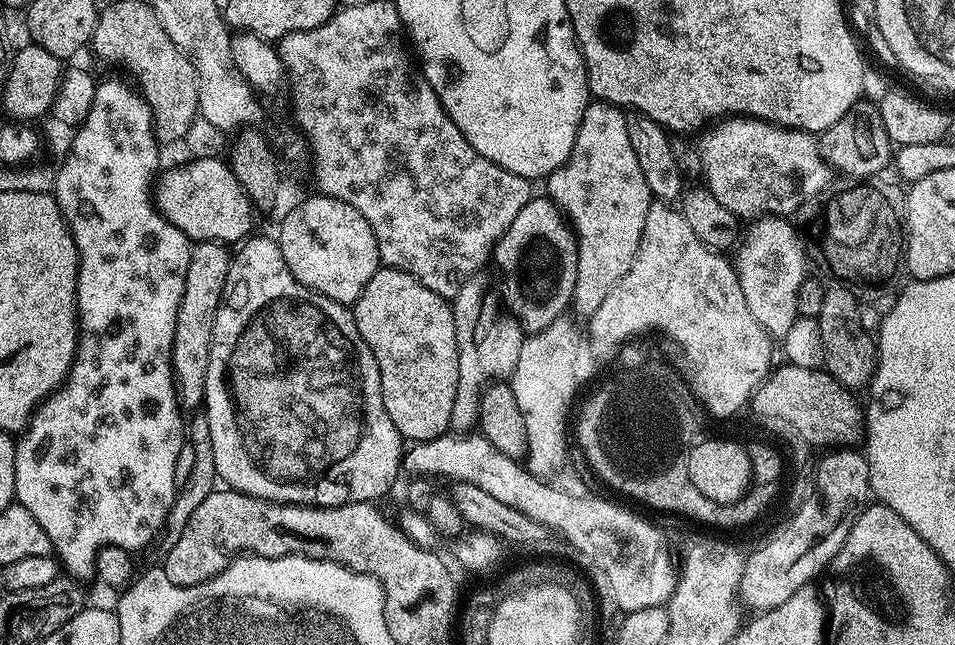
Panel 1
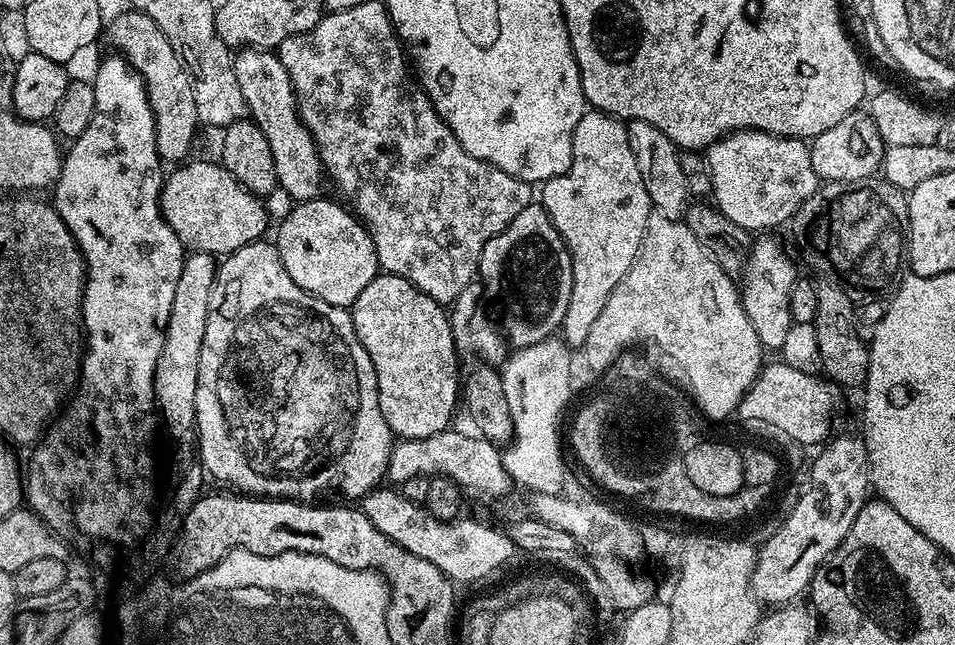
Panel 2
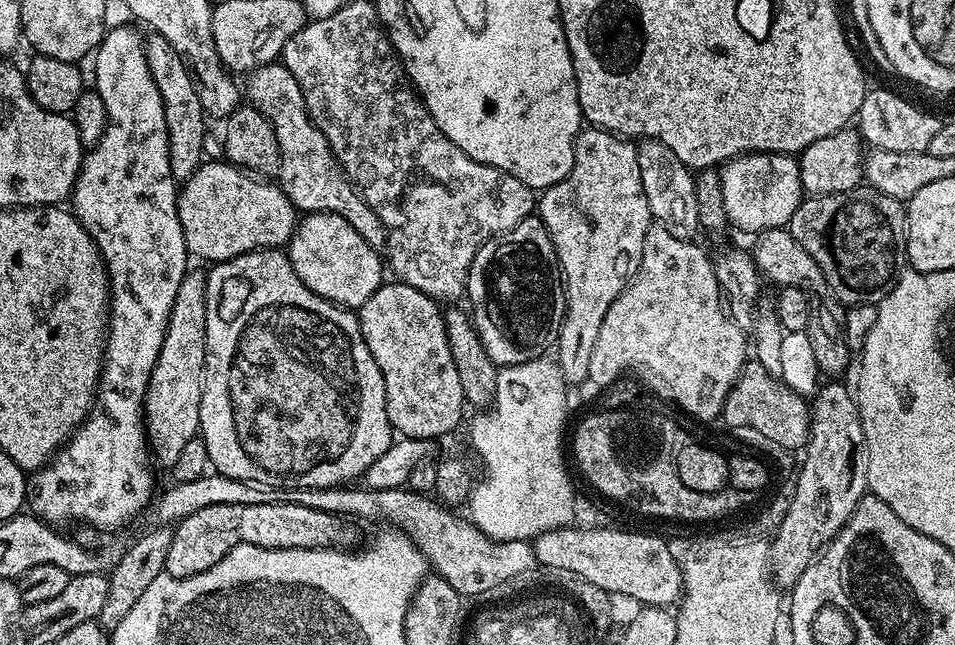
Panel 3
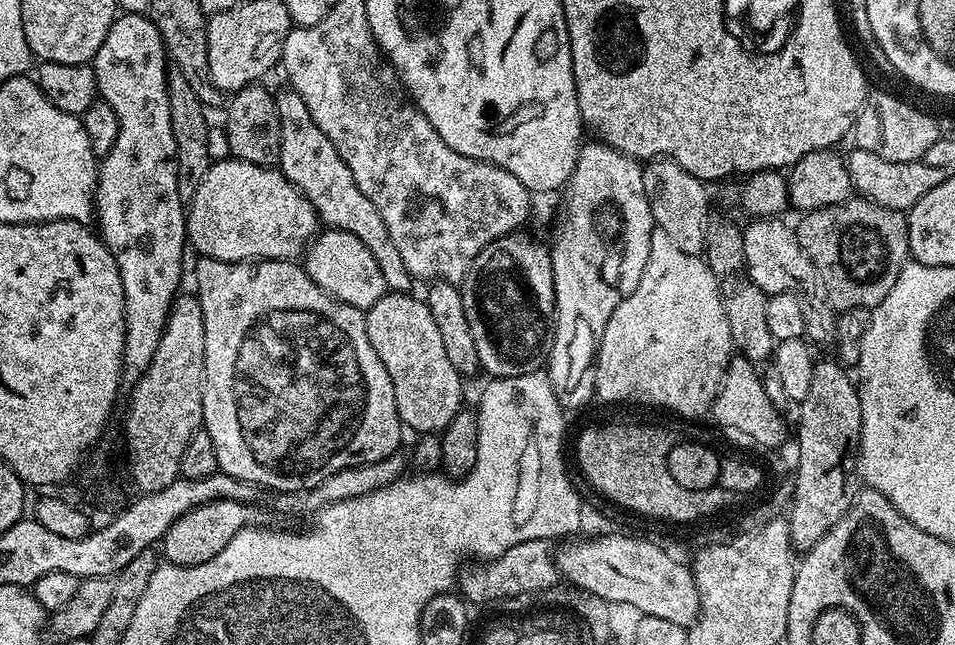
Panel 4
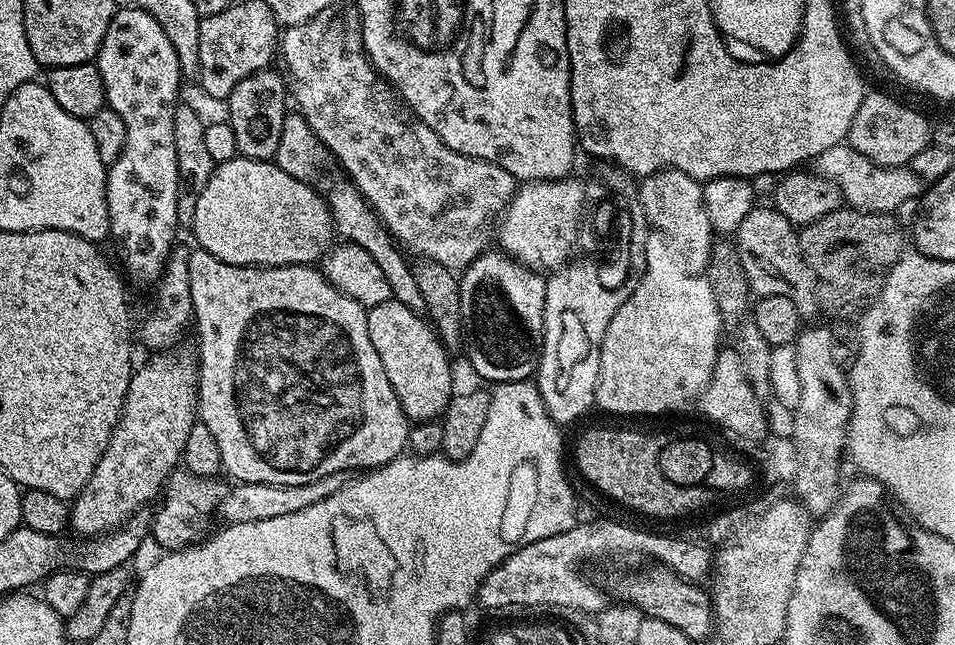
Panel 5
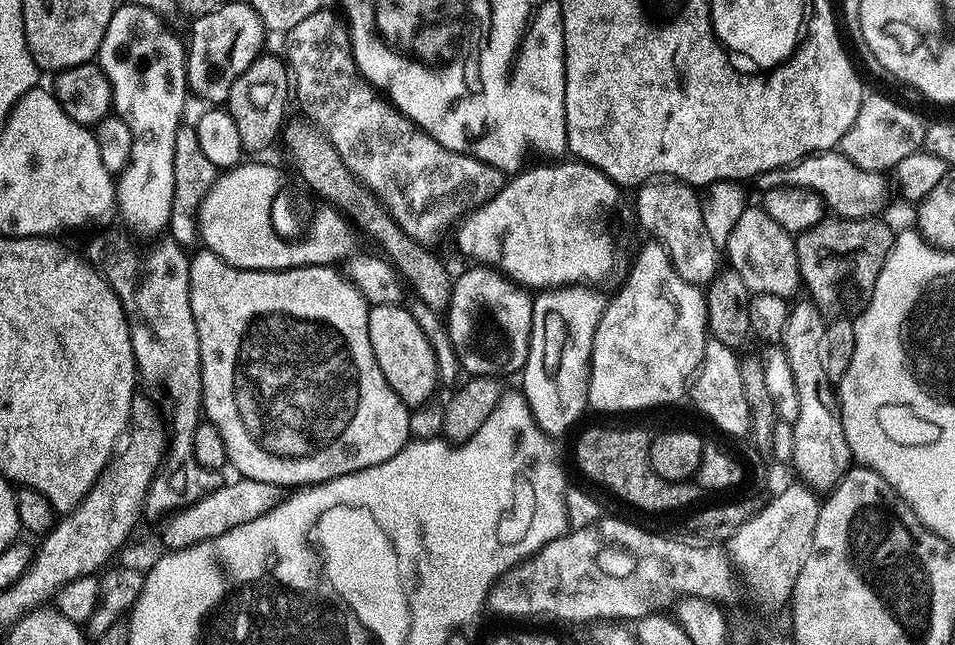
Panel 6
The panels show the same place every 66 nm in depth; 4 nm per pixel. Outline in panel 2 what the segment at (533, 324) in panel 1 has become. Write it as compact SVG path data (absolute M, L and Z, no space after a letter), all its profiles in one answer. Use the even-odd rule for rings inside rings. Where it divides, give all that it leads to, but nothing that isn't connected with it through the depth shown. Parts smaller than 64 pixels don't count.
M528 204L519 212L518 218L514 218L514 222L506 226L506 230L486 242L480 259L478 280L483 285L483 291L500 303L500 308L504 311L502 328L506 333L507 343L513 349L534 346L538 342L555 337L561 331L566 306L570 306L572 293L572 256L543 204Z

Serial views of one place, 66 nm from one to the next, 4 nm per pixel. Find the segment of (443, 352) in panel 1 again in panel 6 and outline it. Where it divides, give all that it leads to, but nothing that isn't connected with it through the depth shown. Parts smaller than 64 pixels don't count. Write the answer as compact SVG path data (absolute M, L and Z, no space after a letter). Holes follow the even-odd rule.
M403 303L371 305L368 310L368 333L374 358L394 394L398 394L409 409L427 405L440 384L438 362L434 360L430 342L426 342L426 334L422 334L422 329L418 327L418 322L414 322L407 307Z

